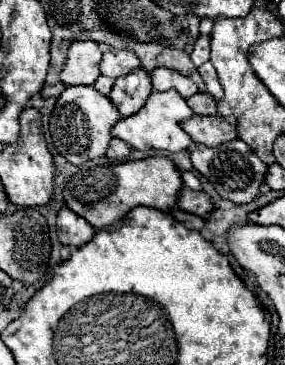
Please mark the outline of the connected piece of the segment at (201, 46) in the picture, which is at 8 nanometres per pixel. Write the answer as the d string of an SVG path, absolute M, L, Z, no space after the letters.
M199 37L197 39L197 43L195 43L195 49L193 49L193 53L191 53L191 59L193 59L193 63L197 65L197 67L201 67L207 59L209 59L209 37Z

